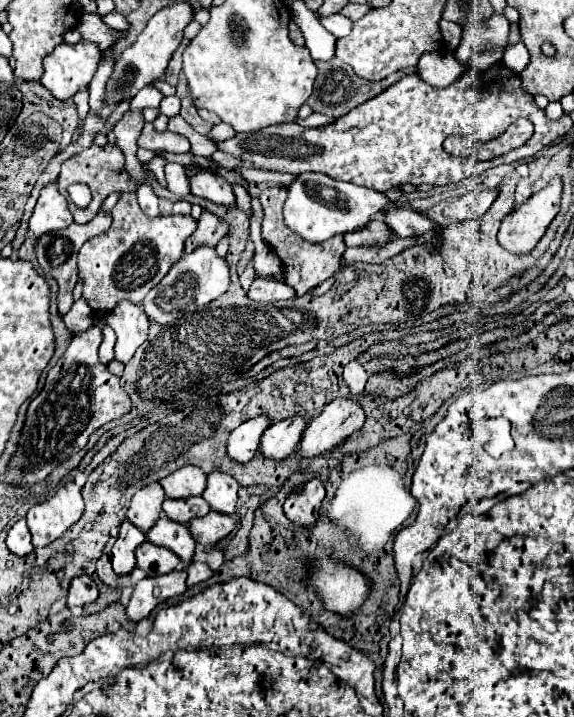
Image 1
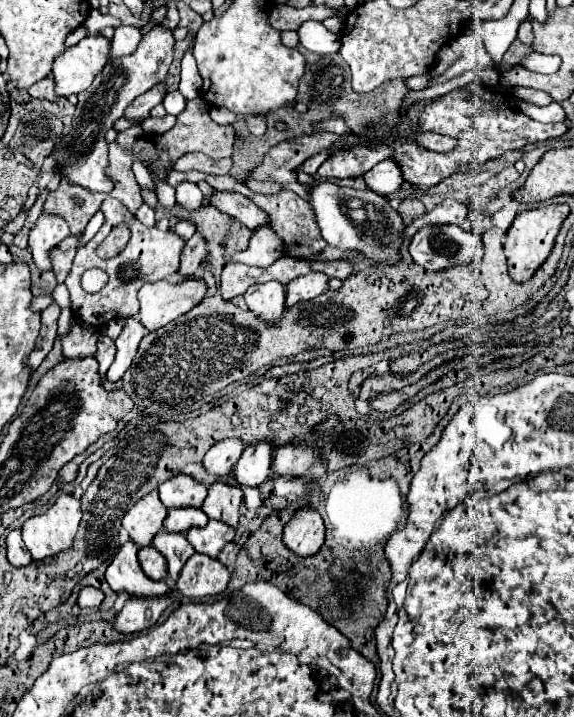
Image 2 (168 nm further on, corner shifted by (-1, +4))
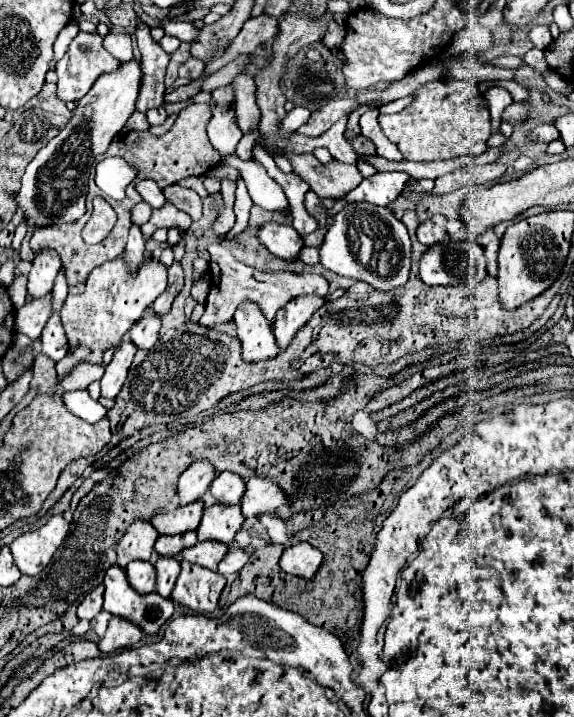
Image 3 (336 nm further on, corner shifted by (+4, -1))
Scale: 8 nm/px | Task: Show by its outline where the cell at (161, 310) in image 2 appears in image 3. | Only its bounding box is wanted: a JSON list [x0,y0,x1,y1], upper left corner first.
[130,308,162,350]

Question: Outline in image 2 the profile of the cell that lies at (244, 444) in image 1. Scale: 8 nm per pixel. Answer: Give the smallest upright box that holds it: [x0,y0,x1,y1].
[203,439,245,477]

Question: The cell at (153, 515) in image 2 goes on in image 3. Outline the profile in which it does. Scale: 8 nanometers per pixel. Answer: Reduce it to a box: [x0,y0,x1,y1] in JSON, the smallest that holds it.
[116,518,158,568]

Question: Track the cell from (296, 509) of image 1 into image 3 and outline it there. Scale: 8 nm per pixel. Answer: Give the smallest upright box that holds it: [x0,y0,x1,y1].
[280,542,322,578]

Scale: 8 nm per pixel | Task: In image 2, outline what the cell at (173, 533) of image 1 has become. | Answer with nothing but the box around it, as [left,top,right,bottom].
[153,531,195,581]

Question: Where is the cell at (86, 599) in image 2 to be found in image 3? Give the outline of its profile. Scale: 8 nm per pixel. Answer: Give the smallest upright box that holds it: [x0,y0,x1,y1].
[78,584,104,620]

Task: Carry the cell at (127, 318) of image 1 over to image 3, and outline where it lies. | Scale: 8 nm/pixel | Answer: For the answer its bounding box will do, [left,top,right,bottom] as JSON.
[100,340,136,398]

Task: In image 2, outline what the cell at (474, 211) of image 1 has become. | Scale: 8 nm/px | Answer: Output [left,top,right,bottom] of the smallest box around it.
[405,199,467,235]

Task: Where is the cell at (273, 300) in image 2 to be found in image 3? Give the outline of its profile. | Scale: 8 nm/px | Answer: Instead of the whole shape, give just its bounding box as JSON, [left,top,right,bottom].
[234,300,280,362]

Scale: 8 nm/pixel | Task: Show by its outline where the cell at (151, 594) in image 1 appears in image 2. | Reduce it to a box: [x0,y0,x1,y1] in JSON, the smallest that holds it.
[113,597,171,635]

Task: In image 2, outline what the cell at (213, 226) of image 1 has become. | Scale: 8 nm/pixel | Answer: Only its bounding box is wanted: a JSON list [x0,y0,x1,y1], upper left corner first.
[179,233,207,277]

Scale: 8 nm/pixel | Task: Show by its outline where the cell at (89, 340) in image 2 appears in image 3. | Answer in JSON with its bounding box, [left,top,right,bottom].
[60,362,104,390]

